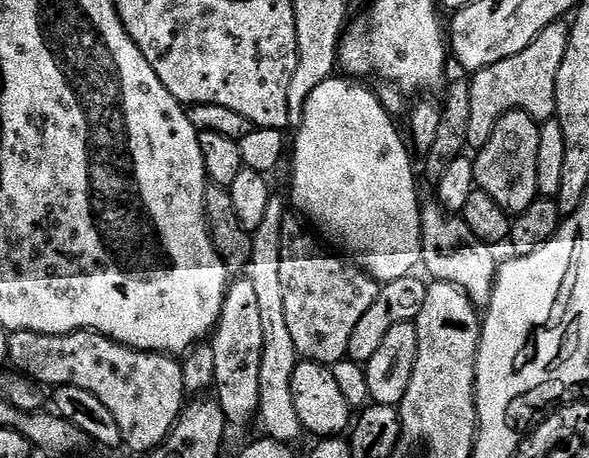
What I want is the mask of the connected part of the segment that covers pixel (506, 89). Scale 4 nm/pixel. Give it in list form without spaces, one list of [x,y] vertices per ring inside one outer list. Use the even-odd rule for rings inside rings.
[[[561,20],[542,28],[540,35],[532,41],[518,56],[498,60],[486,68],[475,71],[470,78],[470,129],[466,132],[468,150],[475,152],[483,148],[494,132],[494,124],[504,114],[512,110],[525,110],[529,116],[542,123],[556,116],[556,77],[558,68],[568,47],[570,26]]]

